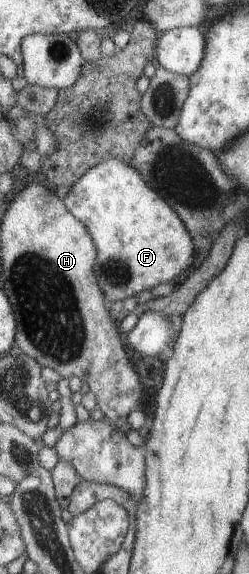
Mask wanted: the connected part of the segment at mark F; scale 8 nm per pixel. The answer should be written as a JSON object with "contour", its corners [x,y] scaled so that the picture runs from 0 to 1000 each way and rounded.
{"contour":[[[442,275],[353,293],[337,305],[281,322],[281,333],[245,350],[281,375],[337,392],[378,423],[386,448],[369,462],[369,483],[418,510],[418,528],[502,523],[558,507],[627,500],[639,493],[711,491],[755,476],[751,470],[779,455],[775,416],[731,395],[707,371],[659,354],[659,347],[627,340],[578,319],[578,312],[554,308],[554,298],[538,298],[510,284]]]}

